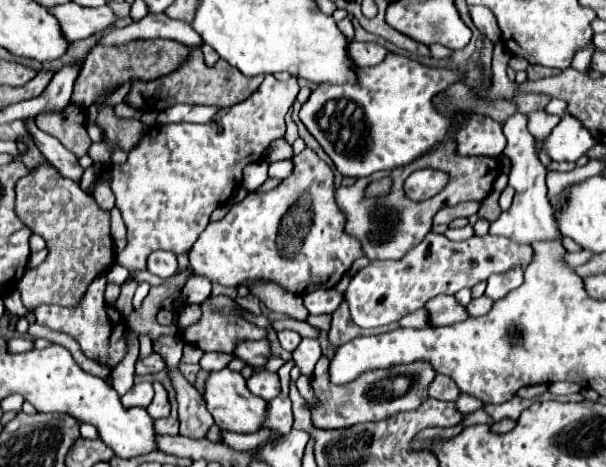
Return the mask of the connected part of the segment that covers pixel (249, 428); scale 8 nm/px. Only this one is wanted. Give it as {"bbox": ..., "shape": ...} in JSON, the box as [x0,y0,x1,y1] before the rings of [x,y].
{"bbox":[203,368,267,434],"shape":[[[223,368],[219,372],[209,372],[205,380],[203,400],[207,404],[207,410],[215,418],[215,424],[221,430],[229,430],[229,432],[239,432],[239,434],[257,432],[267,414],[267,402],[259,396],[253,396],[245,386],[245,378],[239,372],[233,372],[229,368]]]}

